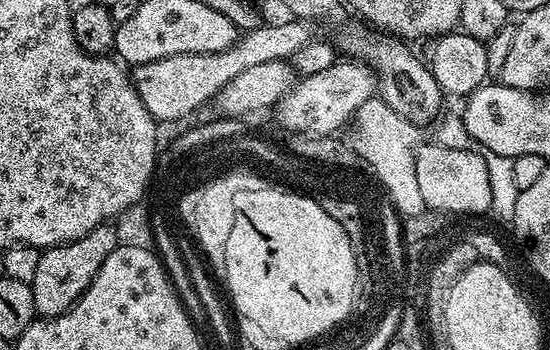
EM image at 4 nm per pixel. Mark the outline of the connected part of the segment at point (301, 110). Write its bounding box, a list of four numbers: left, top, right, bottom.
[273,60,376,136]

